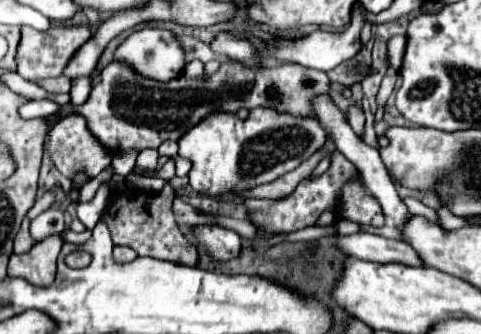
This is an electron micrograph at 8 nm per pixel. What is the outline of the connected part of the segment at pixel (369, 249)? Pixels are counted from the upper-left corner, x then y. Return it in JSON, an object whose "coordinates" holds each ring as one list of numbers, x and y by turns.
{"coordinates":[[355,233,347,237,339,237,337,245,363,261,375,261,375,263,401,263,409,267,423,267,425,263,419,259,417,251,409,243,387,239,381,235,371,233]]}

